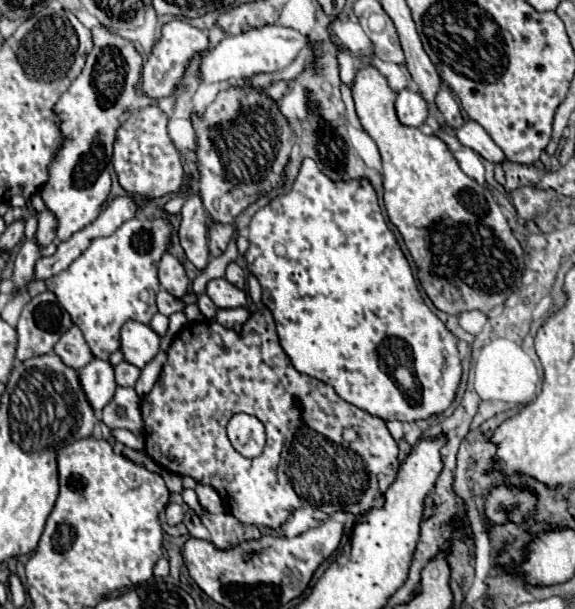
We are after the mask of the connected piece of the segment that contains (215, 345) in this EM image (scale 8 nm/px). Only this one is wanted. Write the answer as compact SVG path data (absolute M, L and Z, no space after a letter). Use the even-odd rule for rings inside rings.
M266 307L252 313L240 333L224 329L214 319L188 323L172 339L162 373L140 407L146 453L160 467L178 475L190 475L198 483L214 487L222 497L226 511L244 525L276 529L300 507L314 507L326 515L344 511L346 507L348 513L360 515L362 511L384 503L382 493L394 481L400 465L398 445L380 417L344 401L330 385L302 375L292 367L288 355L280 347L274 317ZM232 413L254 415L266 427L266 447L260 457L246 459L230 445L226 423ZM344 429L354 429L358 435L356 441L346 443L342 439Z

